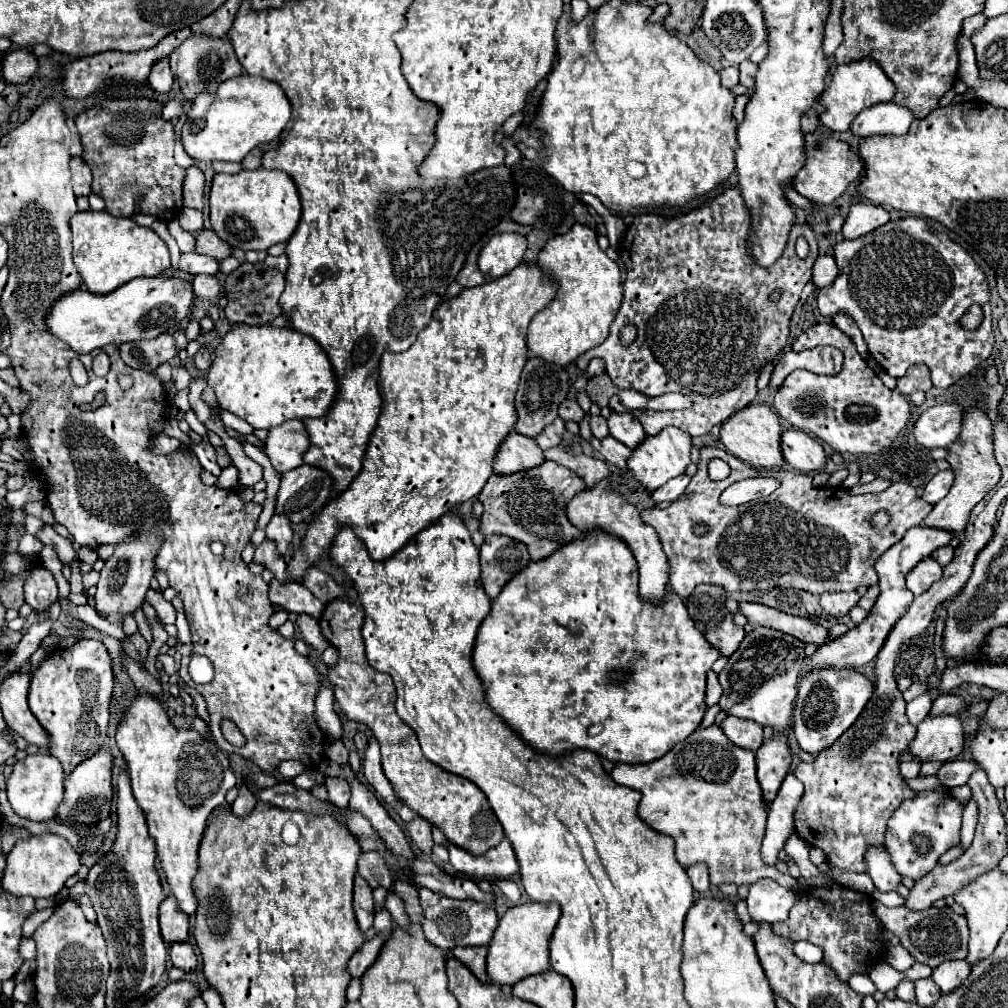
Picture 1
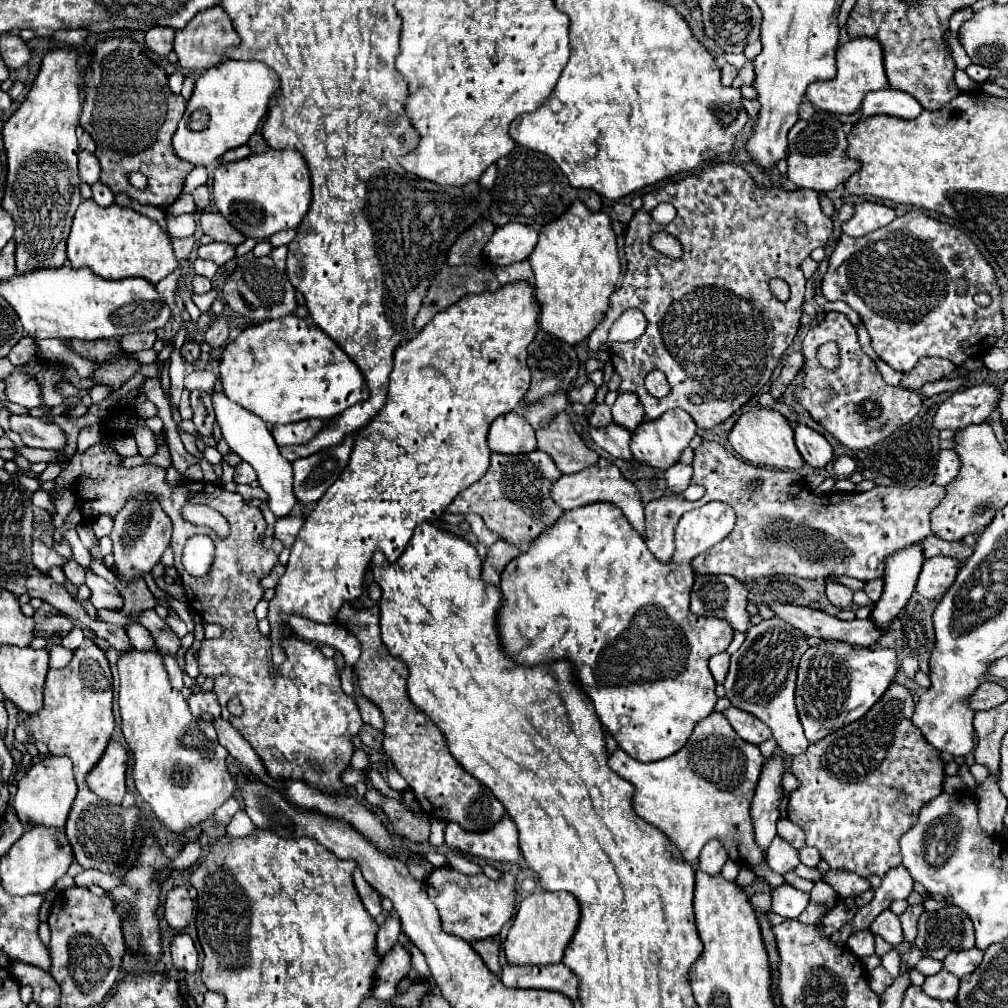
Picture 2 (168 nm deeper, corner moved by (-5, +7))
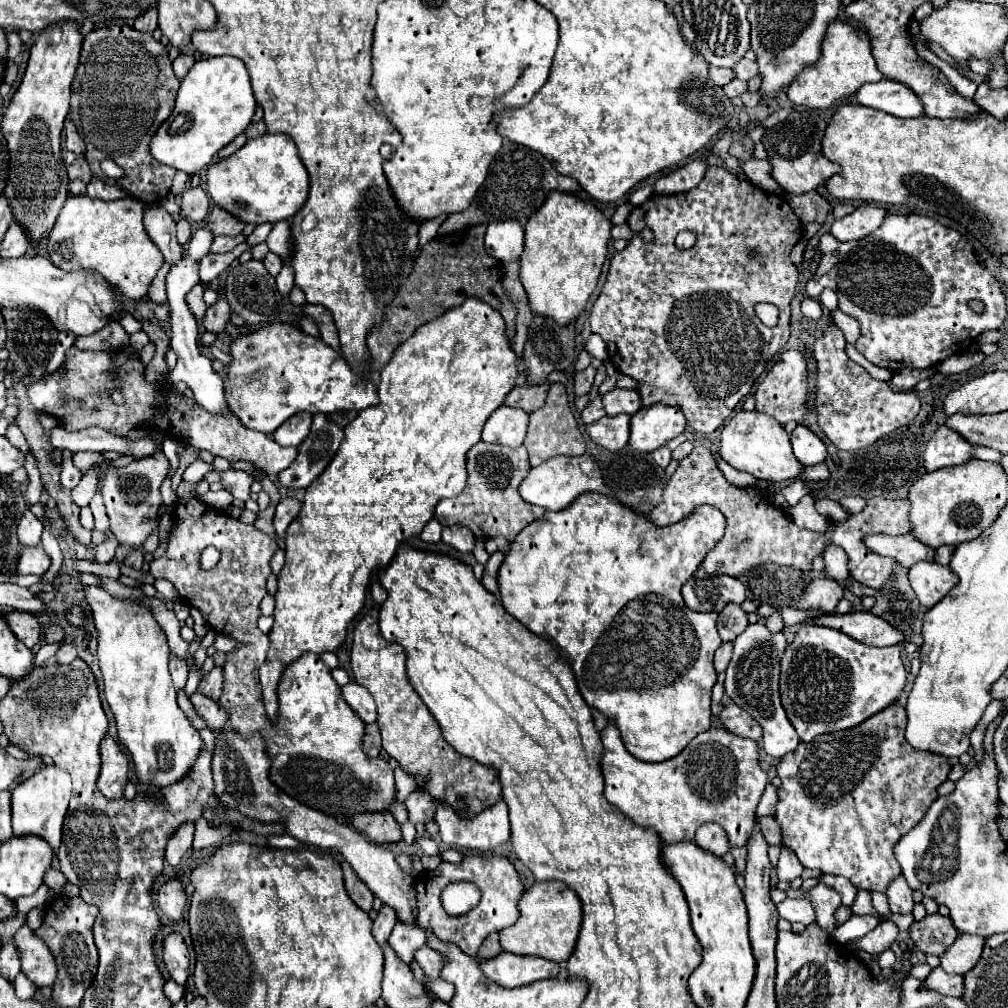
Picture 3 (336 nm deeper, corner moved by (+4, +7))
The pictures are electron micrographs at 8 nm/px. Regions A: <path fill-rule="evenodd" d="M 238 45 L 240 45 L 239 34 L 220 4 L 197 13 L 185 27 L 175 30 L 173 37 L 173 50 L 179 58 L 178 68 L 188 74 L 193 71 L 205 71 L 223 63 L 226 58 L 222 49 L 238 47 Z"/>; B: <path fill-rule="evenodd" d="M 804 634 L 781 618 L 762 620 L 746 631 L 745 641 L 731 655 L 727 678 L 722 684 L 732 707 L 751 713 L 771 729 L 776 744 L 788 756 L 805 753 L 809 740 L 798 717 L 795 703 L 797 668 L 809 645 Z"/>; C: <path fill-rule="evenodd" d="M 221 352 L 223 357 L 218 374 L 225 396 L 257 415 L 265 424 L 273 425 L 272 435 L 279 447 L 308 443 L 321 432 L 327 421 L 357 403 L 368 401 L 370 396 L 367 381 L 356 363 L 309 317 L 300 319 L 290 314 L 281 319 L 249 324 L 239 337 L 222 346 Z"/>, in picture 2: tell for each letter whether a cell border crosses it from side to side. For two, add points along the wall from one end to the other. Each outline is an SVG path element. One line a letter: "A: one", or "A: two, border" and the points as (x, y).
A: one
B: one
C: two, border (326, 421), (314, 417), (296, 420), (287, 424), (276, 424), (274, 426)

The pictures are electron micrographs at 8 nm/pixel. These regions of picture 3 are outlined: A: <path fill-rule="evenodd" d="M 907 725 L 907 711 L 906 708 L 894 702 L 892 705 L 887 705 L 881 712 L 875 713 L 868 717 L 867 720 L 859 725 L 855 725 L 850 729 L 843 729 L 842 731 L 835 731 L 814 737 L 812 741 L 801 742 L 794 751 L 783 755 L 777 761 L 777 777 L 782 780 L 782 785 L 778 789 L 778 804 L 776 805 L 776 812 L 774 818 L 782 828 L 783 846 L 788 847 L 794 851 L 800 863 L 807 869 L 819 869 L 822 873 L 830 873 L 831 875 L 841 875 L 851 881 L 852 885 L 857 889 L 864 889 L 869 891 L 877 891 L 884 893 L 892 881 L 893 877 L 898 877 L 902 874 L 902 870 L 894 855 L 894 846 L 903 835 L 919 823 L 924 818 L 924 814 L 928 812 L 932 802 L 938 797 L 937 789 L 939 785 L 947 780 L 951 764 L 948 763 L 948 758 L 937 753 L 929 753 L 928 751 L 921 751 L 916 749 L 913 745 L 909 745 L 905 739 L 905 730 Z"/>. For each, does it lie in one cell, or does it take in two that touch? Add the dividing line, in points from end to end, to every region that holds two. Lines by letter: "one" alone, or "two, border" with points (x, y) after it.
A: one

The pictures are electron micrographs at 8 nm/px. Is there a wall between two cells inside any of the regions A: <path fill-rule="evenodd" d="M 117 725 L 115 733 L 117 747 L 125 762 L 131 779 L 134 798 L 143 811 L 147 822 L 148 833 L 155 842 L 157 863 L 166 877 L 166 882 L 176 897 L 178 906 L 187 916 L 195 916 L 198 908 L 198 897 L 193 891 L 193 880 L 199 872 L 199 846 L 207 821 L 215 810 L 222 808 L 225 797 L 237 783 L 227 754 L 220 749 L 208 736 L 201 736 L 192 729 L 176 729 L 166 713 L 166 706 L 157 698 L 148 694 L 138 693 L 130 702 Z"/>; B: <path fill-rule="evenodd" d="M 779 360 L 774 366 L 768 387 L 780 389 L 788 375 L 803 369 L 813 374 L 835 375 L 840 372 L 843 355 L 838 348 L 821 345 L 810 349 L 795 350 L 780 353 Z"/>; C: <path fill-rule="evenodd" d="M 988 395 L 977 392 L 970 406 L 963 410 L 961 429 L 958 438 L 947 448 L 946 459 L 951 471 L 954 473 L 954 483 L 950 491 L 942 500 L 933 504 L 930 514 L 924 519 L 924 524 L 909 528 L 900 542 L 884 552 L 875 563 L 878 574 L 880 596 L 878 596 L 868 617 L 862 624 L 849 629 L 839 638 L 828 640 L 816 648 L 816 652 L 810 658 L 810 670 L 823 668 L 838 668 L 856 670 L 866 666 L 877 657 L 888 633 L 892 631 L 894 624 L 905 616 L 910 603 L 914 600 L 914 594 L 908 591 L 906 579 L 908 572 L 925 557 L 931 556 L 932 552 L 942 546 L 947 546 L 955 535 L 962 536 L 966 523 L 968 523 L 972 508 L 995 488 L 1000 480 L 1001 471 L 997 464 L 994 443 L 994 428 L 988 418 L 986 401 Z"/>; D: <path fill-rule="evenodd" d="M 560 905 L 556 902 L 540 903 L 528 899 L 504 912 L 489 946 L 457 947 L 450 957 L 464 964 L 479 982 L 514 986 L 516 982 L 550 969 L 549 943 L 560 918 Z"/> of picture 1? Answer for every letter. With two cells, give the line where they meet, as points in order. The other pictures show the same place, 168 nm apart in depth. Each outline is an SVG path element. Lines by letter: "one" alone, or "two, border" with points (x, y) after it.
A: one
B: one
C: two, border (923, 525), (940, 527), (943, 530), (956, 534)
D: two, border (487, 947), (485, 972), (490, 983)

